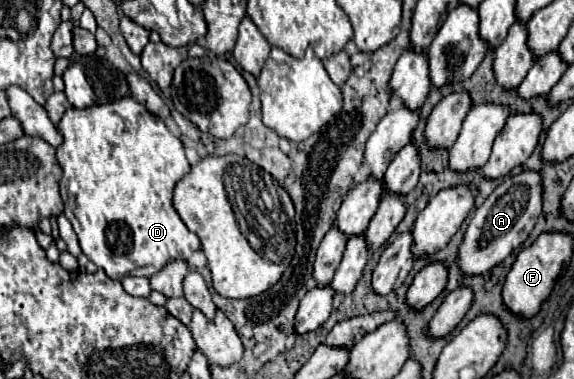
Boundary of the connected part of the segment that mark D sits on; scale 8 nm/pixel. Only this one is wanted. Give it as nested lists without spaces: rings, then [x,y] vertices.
[[[124,96],[122,100],[82,110],[68,108],[58,122],[58,132],[64,138],[56,148],[63,172],[59,190],[66,208],[64,216],[76,232],[82,252],[110,278],[122,280],[136,268],[148,264],[152,270],[160,270],[168,260],[188,260],[190,254],[200,248],[200,238],[184,226],[172,206],[172,190],[190,170],[184,146],[144,104],[132,96]]]

